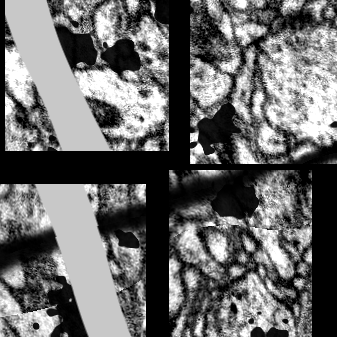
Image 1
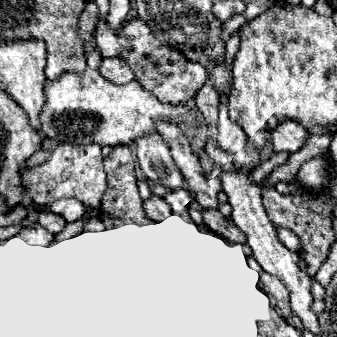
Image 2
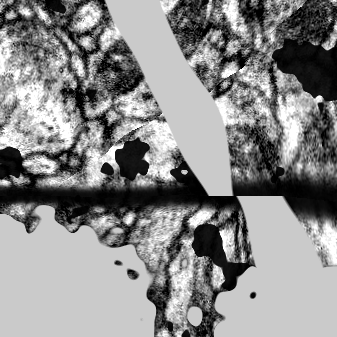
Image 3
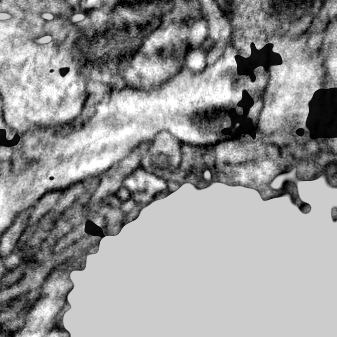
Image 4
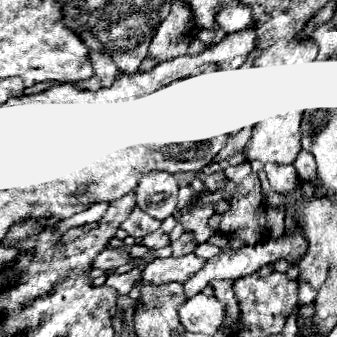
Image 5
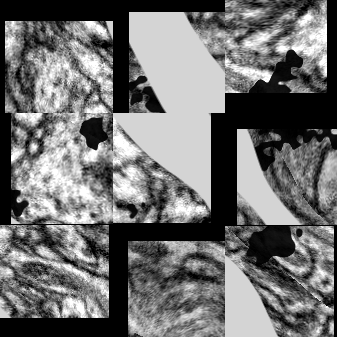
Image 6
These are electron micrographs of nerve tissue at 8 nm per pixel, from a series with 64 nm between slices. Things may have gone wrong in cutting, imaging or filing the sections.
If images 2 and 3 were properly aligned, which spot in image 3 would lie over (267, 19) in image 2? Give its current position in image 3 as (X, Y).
(51, 42)

